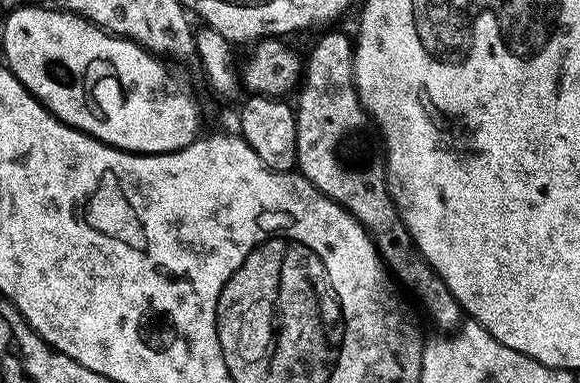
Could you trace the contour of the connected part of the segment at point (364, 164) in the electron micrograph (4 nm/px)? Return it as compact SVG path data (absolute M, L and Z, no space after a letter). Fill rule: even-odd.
M329 31L310 49L309 56L304 56L295 102L296 170L311 181L315 189L343 205L343 209L350 211L364 225L394 280L421 302L422 309L429 314L438 332L452 333L463 322L461 306L439 273L435 273L417 250L393 203L385 176L385 156L353 80L353 49L350 36L348 39L341 31Z

